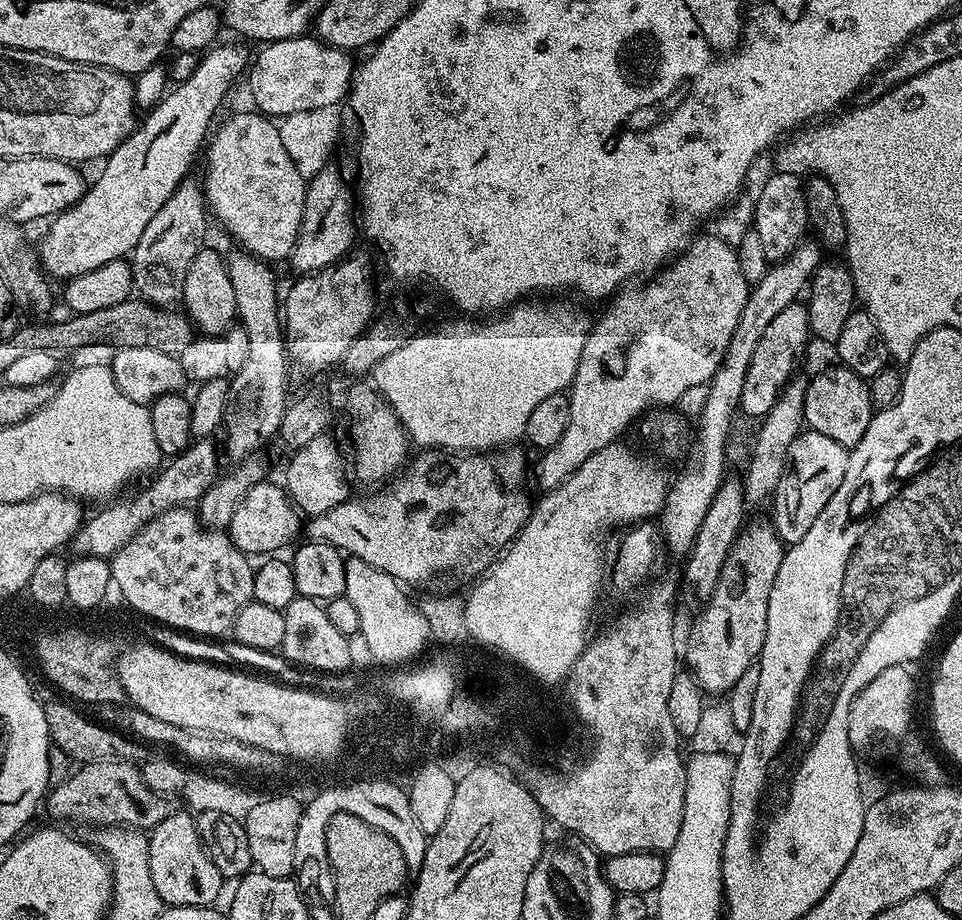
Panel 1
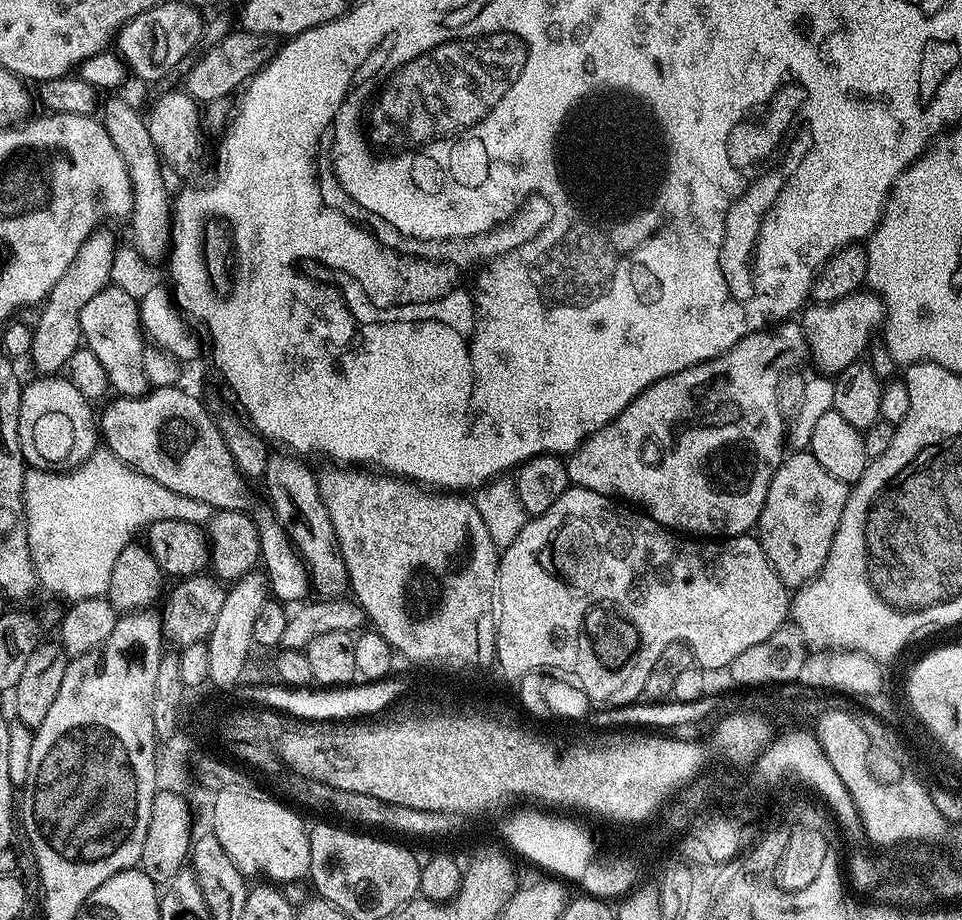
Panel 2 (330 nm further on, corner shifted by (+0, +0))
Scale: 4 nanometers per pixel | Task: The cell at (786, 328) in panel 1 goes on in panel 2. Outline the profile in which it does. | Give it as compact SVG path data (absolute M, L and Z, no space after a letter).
M857 290L841 300L831 300L828 304L819 302L805 307L802 312L802 329L807 355L824 372L835 374L846 366L861 359L860 351L868 344L872 331L884 323L884 304L871 290Z

